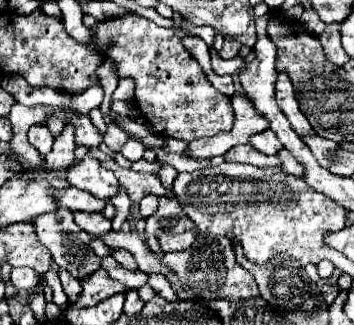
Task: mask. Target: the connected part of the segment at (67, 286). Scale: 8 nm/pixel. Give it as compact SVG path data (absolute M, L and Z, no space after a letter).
M60 270L60 280L62 280L62 286L64 286L66 296L68 298L76 298L78 296L78 290L80 290L78 280L74 280L70 274L66 274L66 270Z

